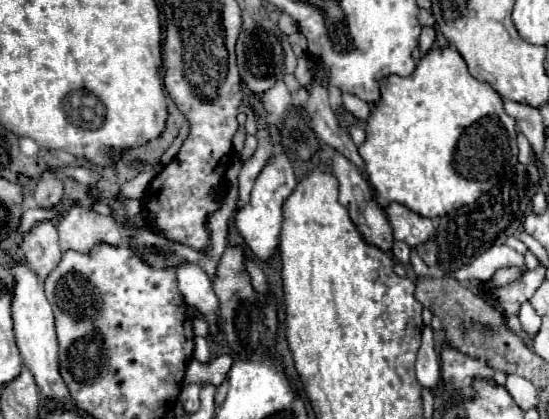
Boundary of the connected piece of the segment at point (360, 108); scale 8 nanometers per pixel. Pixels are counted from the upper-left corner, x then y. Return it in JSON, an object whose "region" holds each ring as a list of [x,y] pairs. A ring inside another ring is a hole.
{"region":[[[349,93],[343,95],[343,107],[345,107],[345,111],[349,111],[355,119],[359,119],[361,123],[365,123],[367,117],[371,115],[371,107],[369,107],[365,101],[361,101],[361,99],[357,99],[355,95],[349,95]]]}

